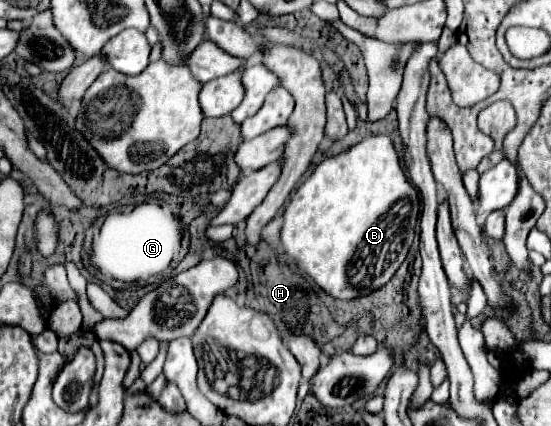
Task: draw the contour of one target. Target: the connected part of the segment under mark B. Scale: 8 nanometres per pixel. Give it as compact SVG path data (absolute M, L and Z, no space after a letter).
M371 135L347 151L321 161L295 191L285 209L281 243L289 257L337 299L355 299L383 287L405 261L419 217L419 195L403 173L399 153L389 135Z

